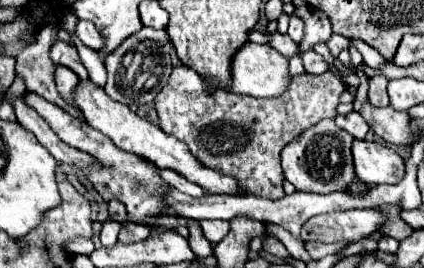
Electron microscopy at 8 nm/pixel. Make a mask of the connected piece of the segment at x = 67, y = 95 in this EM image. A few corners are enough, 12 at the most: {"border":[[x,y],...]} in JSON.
{"border":[[56,67],[56,87],[62,99],[82,115],[74,101],[80,77],[68,67]]}

